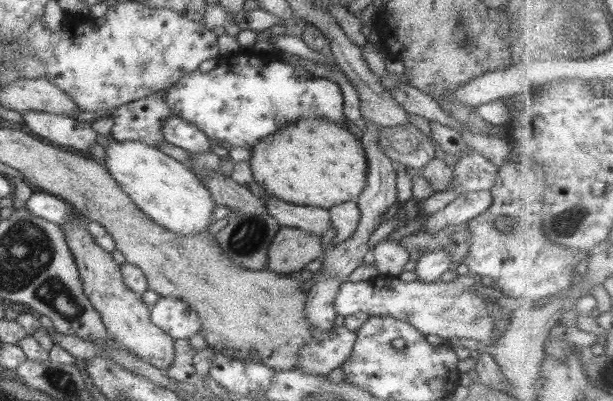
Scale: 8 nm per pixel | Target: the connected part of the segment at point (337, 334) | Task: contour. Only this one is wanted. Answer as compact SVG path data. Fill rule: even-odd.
M335 324L333 328L326 331L315 330L310 341L299 349L295 367L303 374L328 375L349 358L356 338L356 333L349 330L345 325L338 326Z

